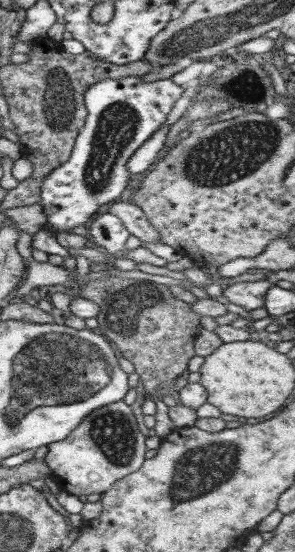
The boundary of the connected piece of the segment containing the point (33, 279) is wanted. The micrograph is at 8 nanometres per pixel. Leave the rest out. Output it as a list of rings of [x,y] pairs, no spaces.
[[[20,232],[20,238],[18,238],[18,242],[16,242],[16,249],[20,252],[20,255],[25,258],[28,265],[26,265],[26,282],[23,286],[19,287],[20,297],[29,294],[31,289],[38,288],[38,286],[63,287],[66,285],[69,280],[69,273],[63,266],[54,266],[54,264],[34,260],[31,247],[32,236],[26,236],[26,238],[30,238],[30,240],[28,240],[28,246],[24,244],[22,250],[20,250],[18,244],[20,244],[22,238],[24,238],[24,236],[22,236],[22,232]]]

